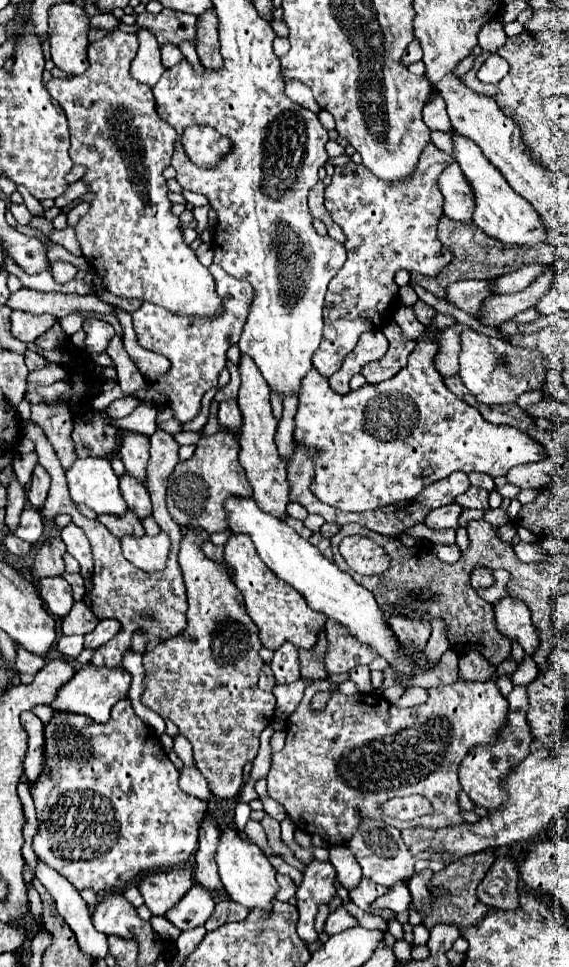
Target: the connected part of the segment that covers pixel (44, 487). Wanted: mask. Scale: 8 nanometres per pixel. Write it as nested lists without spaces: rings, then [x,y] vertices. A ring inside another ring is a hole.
[[[36,464],[34,472],[32,472],[32,482],[28,488],[28,500],[32,502],[32,506],[42,508],[46,502],[48,490],[50,490],[50,474],[44,470],[42,464]]]

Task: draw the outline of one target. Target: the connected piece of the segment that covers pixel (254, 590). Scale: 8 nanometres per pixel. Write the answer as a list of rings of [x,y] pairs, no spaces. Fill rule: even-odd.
[[[236,532],[230,534],[228,542],[224,544],[224,564],[228,566],[234,584],[244,596],[248,616],[260,630],[262,646],[276,650],[284,642],[294,642],[296,648],[310,650],[316,644],[318,632],[324,626],[326,618],[310,610],[304,598],[292,586],[276,578],[276,574],[258,558],[258,552],[254,550],[252,540],[246,534],[236,534]]]

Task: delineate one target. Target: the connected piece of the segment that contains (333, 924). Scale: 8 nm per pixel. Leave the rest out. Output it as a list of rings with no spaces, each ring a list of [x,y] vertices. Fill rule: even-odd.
[[[338,908],[334,912],[330,912],[328,920],[326,920],[326,926],[324,926],[324,932],[328,934],[338,934],[350,926],[356,926],[356,918],[352,914],[348,914],[344,908]]]

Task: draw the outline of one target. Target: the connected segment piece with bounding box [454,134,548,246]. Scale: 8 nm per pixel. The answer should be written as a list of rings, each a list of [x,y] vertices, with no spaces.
[[[454,134],[454,160],[462,166],[462,172],[466,172],[468,182],[472,182],[474,196],[476,196],[474,224],[480,230],[484,230],[488,236],[492,236],[504,244],[512,244],[512,246],[546,244],[548,230],[546,230],[540,214],[534,210],[534,206],[530,206],[530,202],[526,202],[526,198],[522,198],[520,194],[516,194],[510,188],[510,184],[506,182],[502,172],[486,160],[486,156],[480,152],[480,148],[474,142],[470,142],[466,138],[458,138]]]

